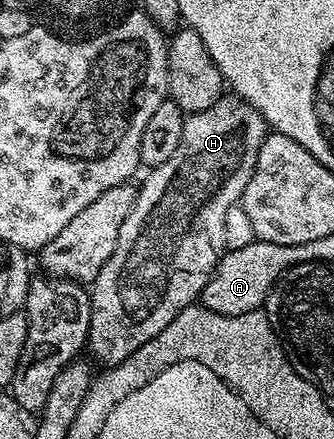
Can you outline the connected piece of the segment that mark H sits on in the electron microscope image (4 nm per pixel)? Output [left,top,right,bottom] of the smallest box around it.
[86,95,270,367]

